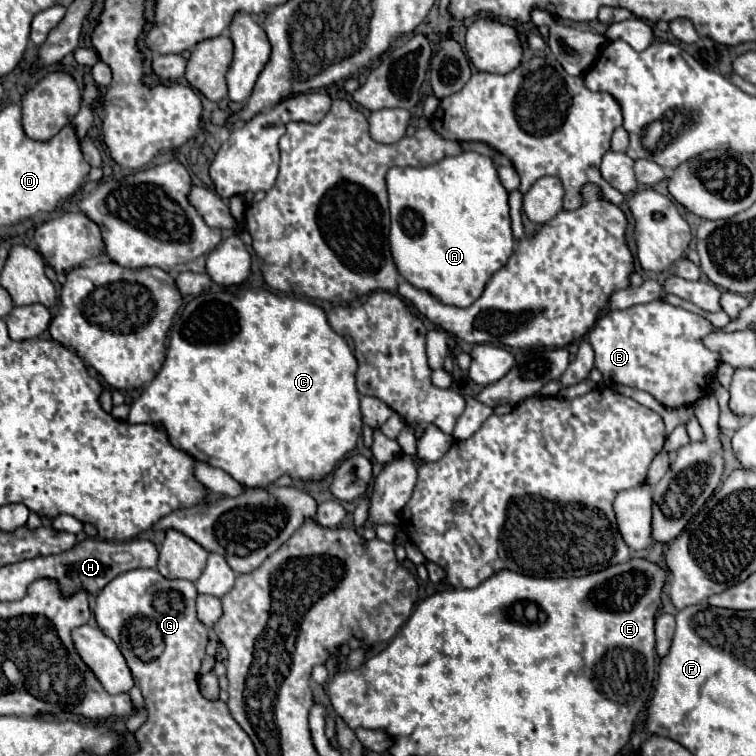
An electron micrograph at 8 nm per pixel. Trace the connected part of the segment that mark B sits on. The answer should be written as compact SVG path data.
M652 301L624 311L604 313L588 333L588 341L596 353L596 369L606 379L648 391L666 407L680 407L704 397L718 369L718 353L702 345L702 337L710 331L714 327L702 315L666 301Z

